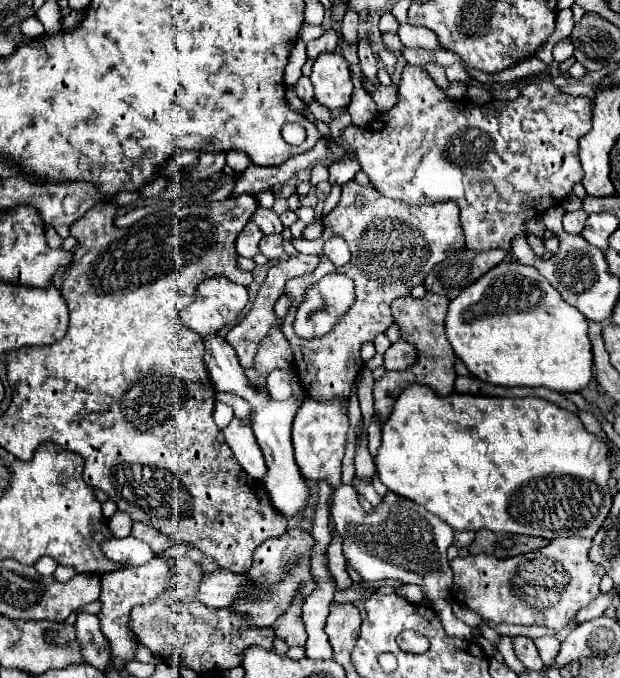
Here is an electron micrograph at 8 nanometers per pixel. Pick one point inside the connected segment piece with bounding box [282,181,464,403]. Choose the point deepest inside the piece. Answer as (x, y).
(393, 244)

